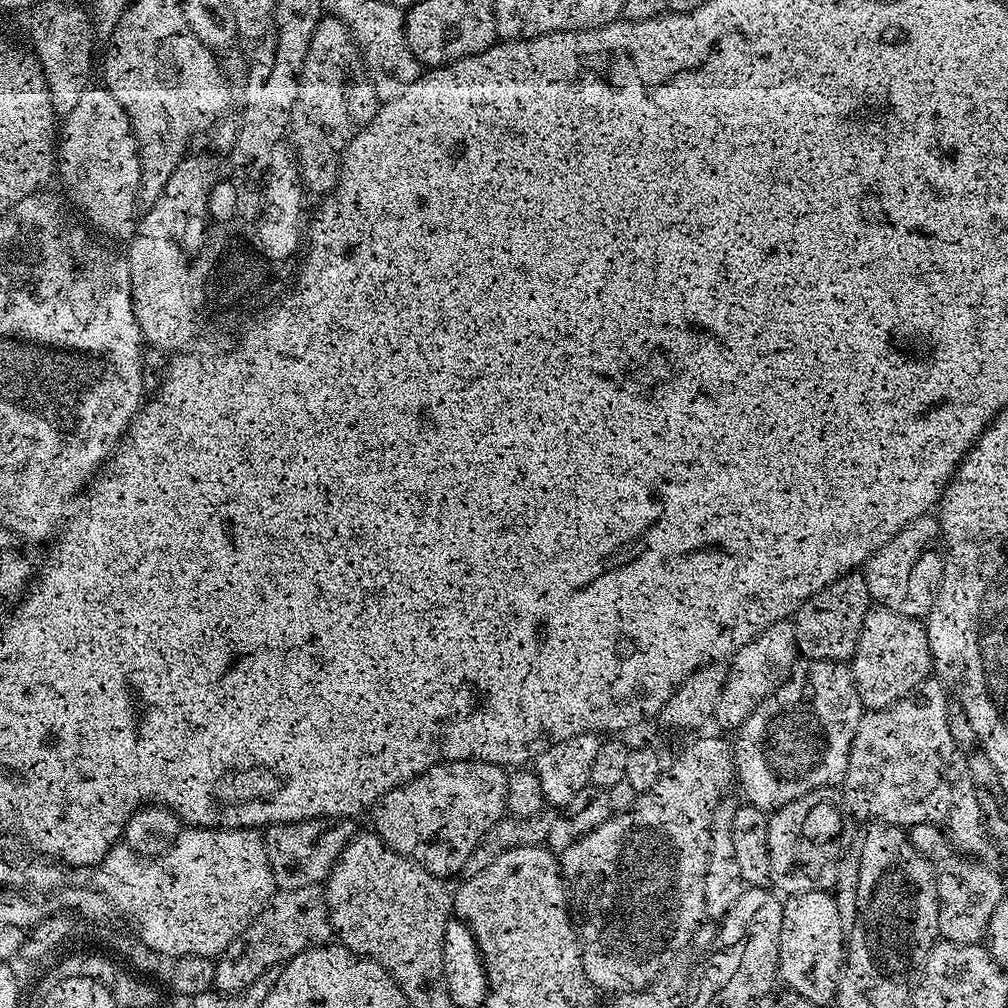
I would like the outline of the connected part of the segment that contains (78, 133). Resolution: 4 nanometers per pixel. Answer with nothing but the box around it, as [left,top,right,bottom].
[58,89,141,242]

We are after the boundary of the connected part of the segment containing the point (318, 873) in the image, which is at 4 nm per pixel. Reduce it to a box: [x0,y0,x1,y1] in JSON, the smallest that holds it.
[262,816,357,891]

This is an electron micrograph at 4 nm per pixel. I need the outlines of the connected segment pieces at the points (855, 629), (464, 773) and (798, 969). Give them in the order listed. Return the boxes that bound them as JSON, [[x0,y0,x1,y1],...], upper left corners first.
[[794,571,873,661],[370,760,508,878],[779,891,846,1006]]

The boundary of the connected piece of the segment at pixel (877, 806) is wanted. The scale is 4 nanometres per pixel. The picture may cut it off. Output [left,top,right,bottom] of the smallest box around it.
[842,678,986,854]

